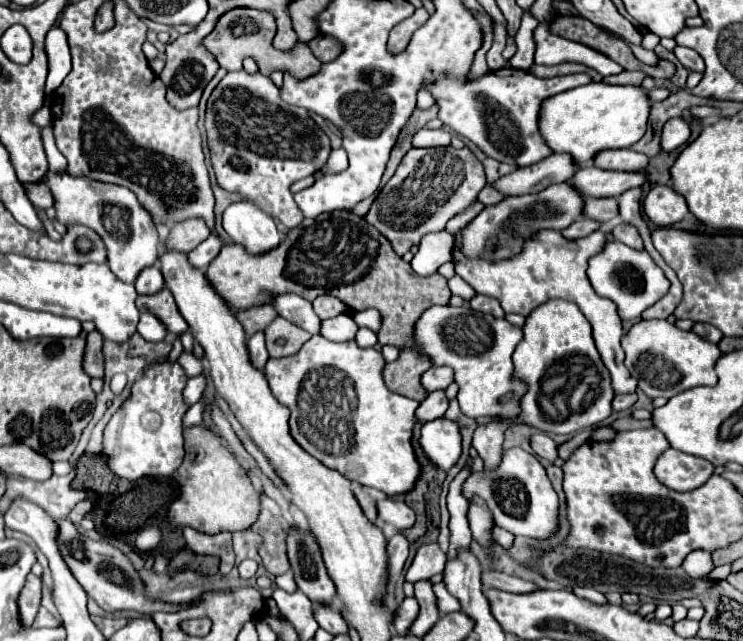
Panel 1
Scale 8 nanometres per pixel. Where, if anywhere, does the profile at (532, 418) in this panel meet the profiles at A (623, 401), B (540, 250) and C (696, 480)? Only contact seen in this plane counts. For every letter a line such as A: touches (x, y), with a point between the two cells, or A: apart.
A: touches (611, 402)
B: touches (591, 334)
C: apart

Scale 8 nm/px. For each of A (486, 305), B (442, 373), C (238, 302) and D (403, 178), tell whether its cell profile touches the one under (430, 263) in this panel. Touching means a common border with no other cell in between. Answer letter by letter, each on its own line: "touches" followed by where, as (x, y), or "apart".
A: apart
B: apart
C: touches (419, 274)
D: touches (430, 233)

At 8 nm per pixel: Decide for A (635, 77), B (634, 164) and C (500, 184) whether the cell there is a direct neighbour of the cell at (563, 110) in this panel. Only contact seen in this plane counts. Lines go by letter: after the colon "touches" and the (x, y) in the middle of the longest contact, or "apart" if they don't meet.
A: touches (621, 84)
B: touches (610, 149)
C: touches (568, 155)

